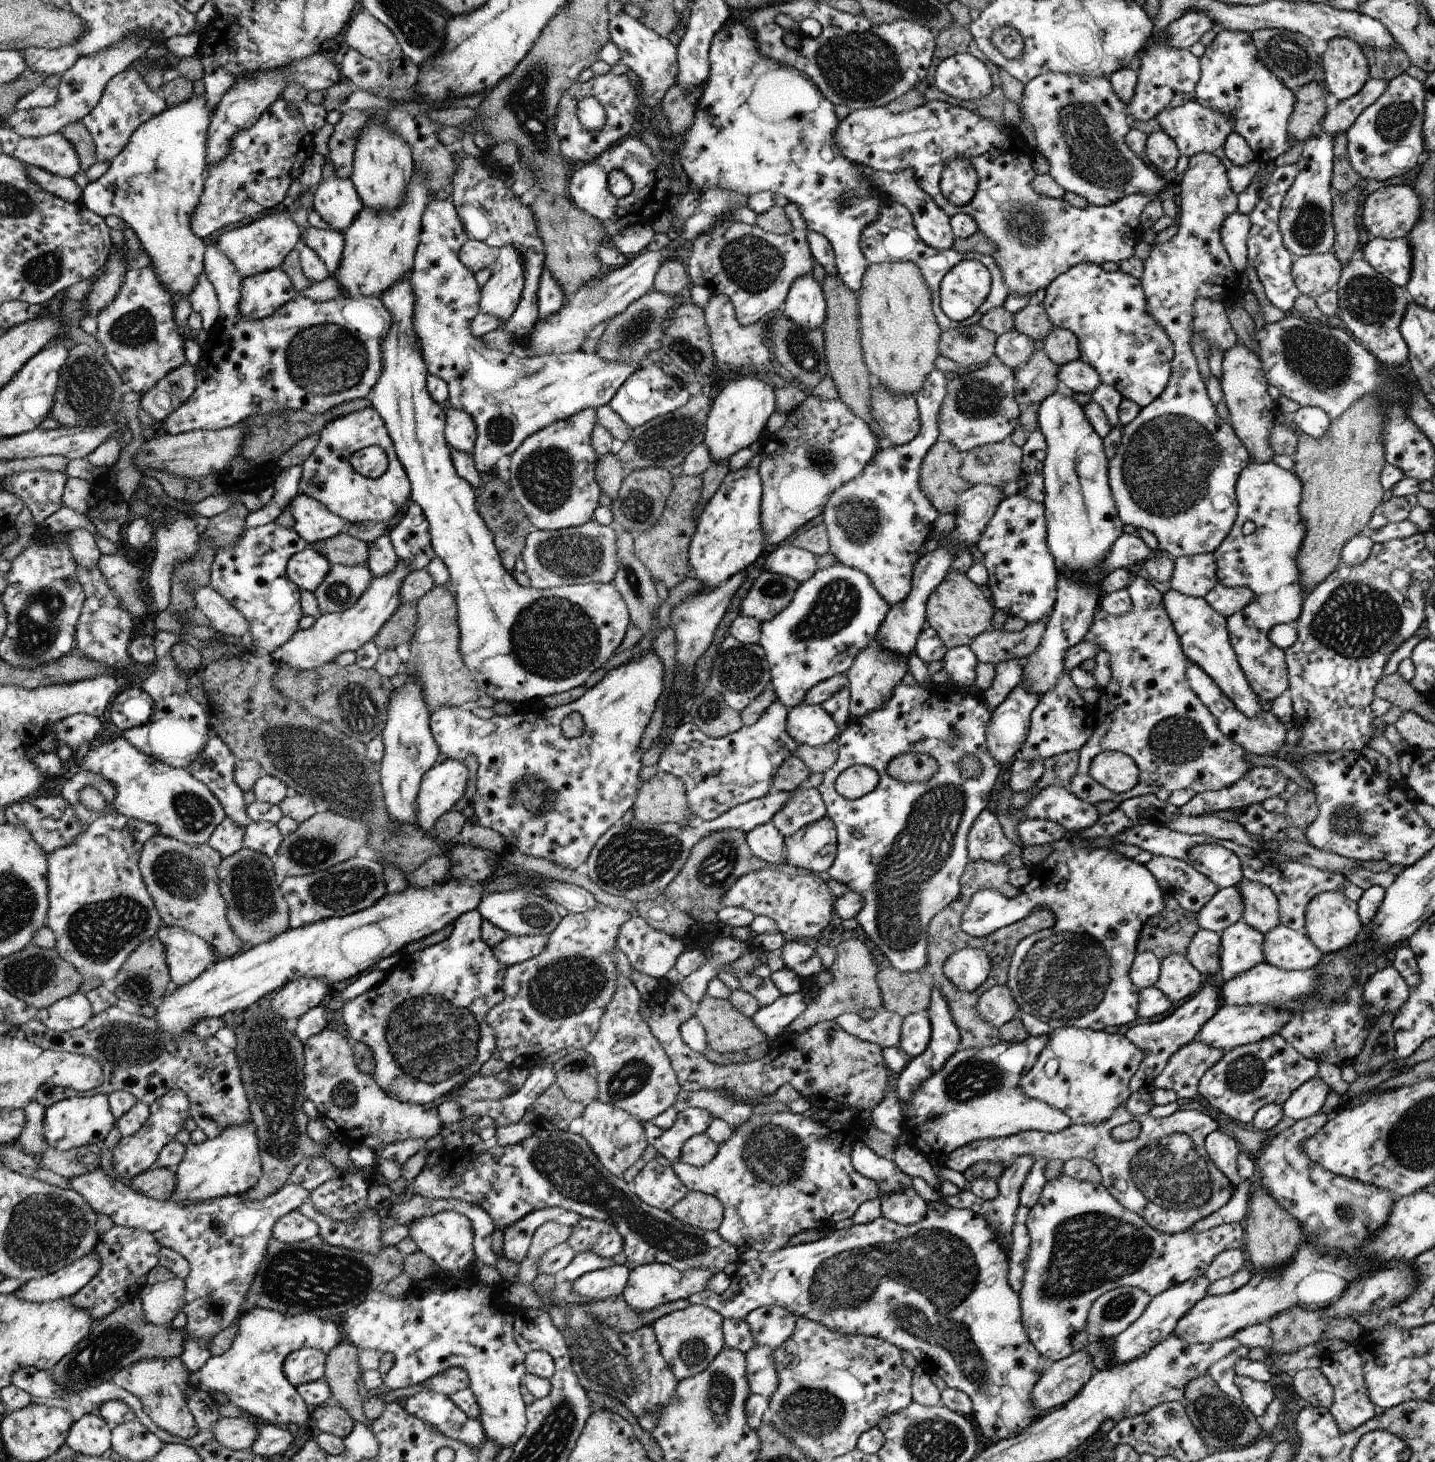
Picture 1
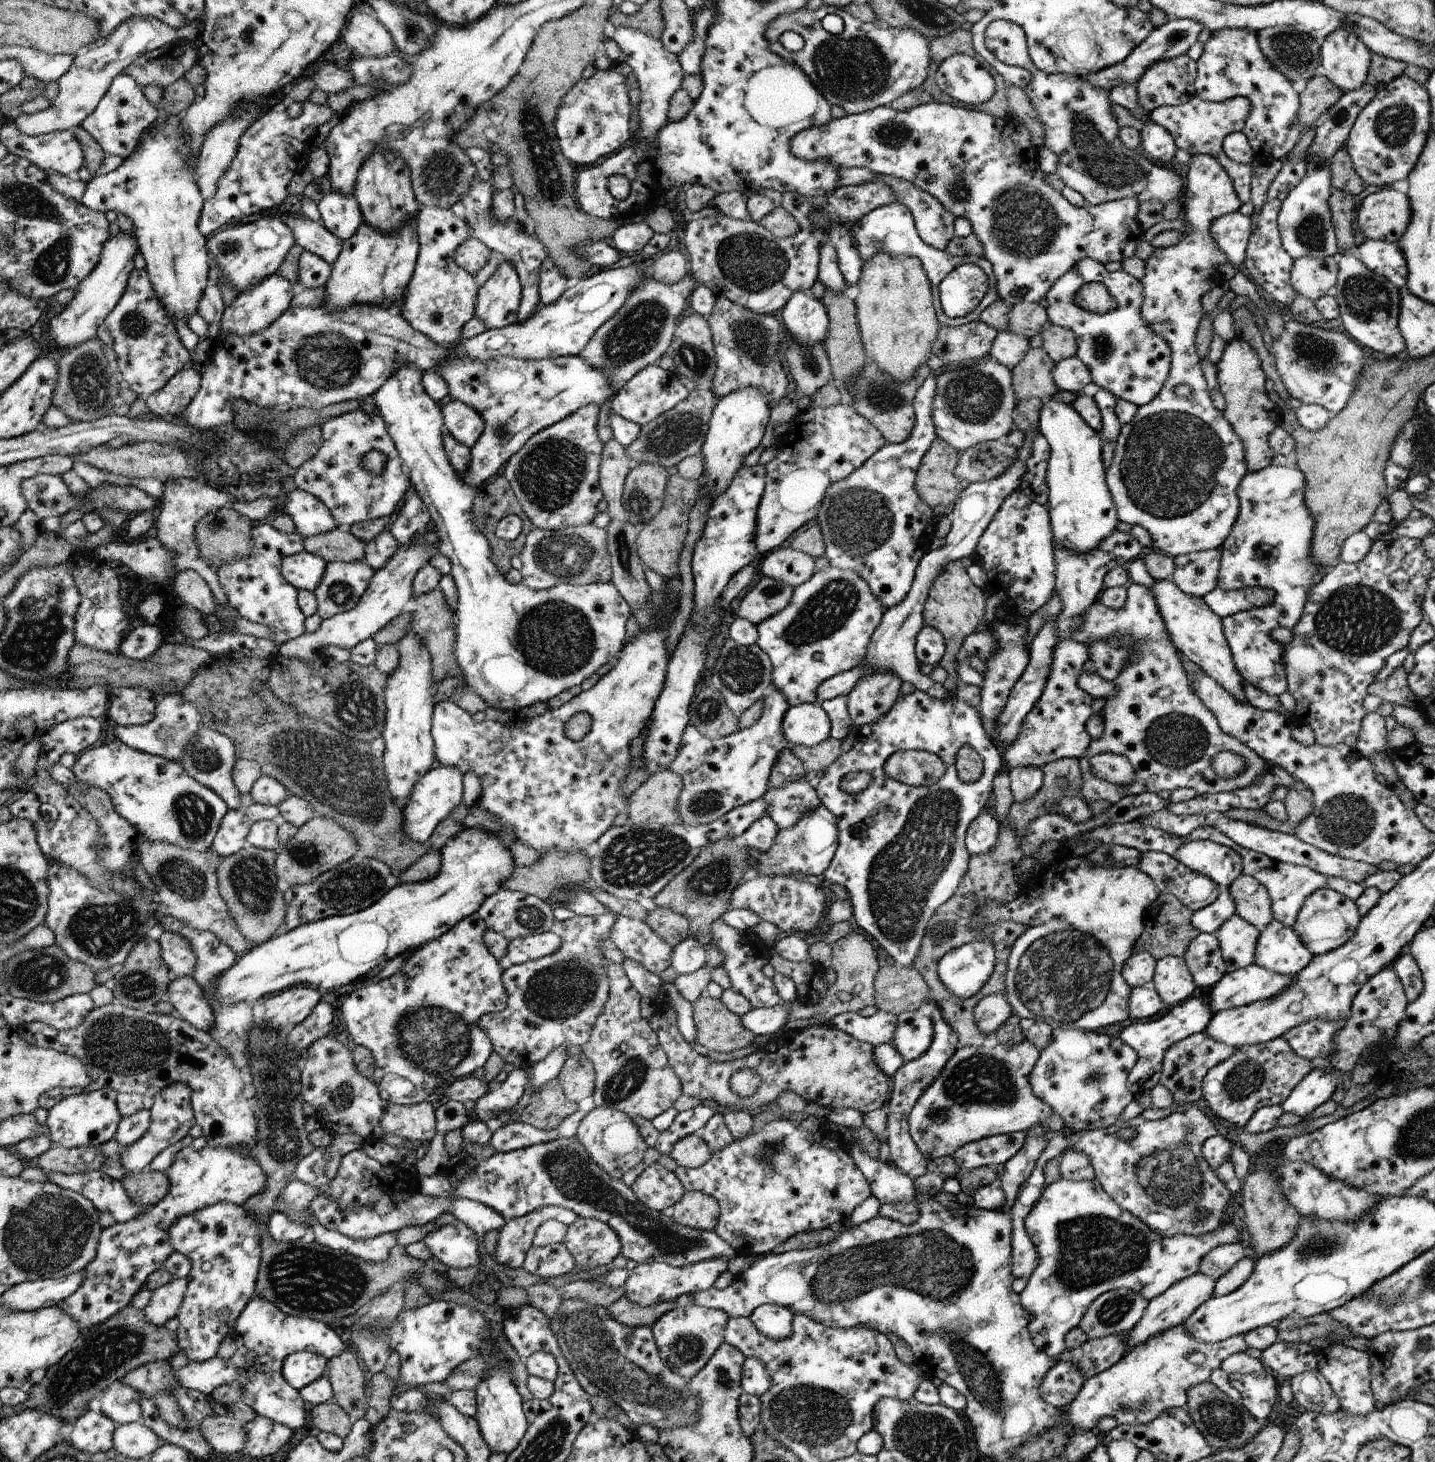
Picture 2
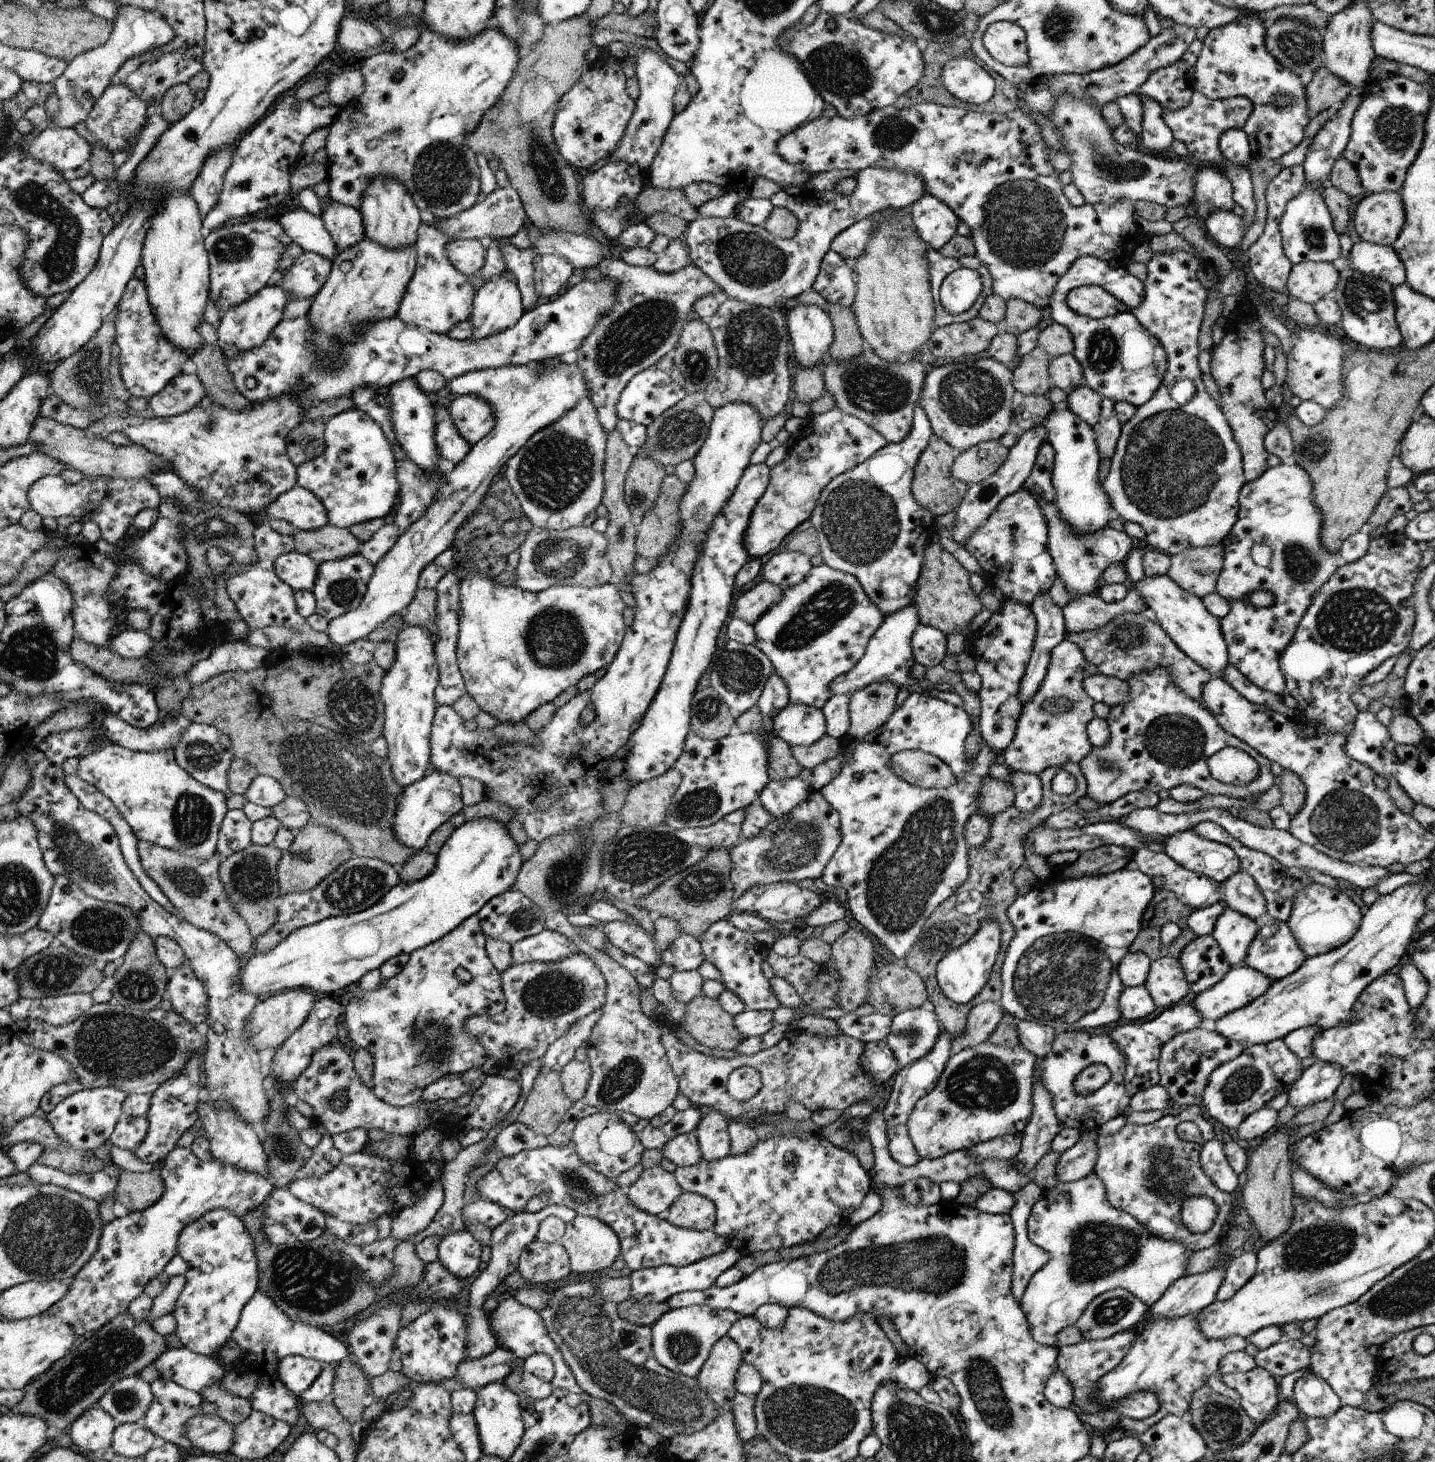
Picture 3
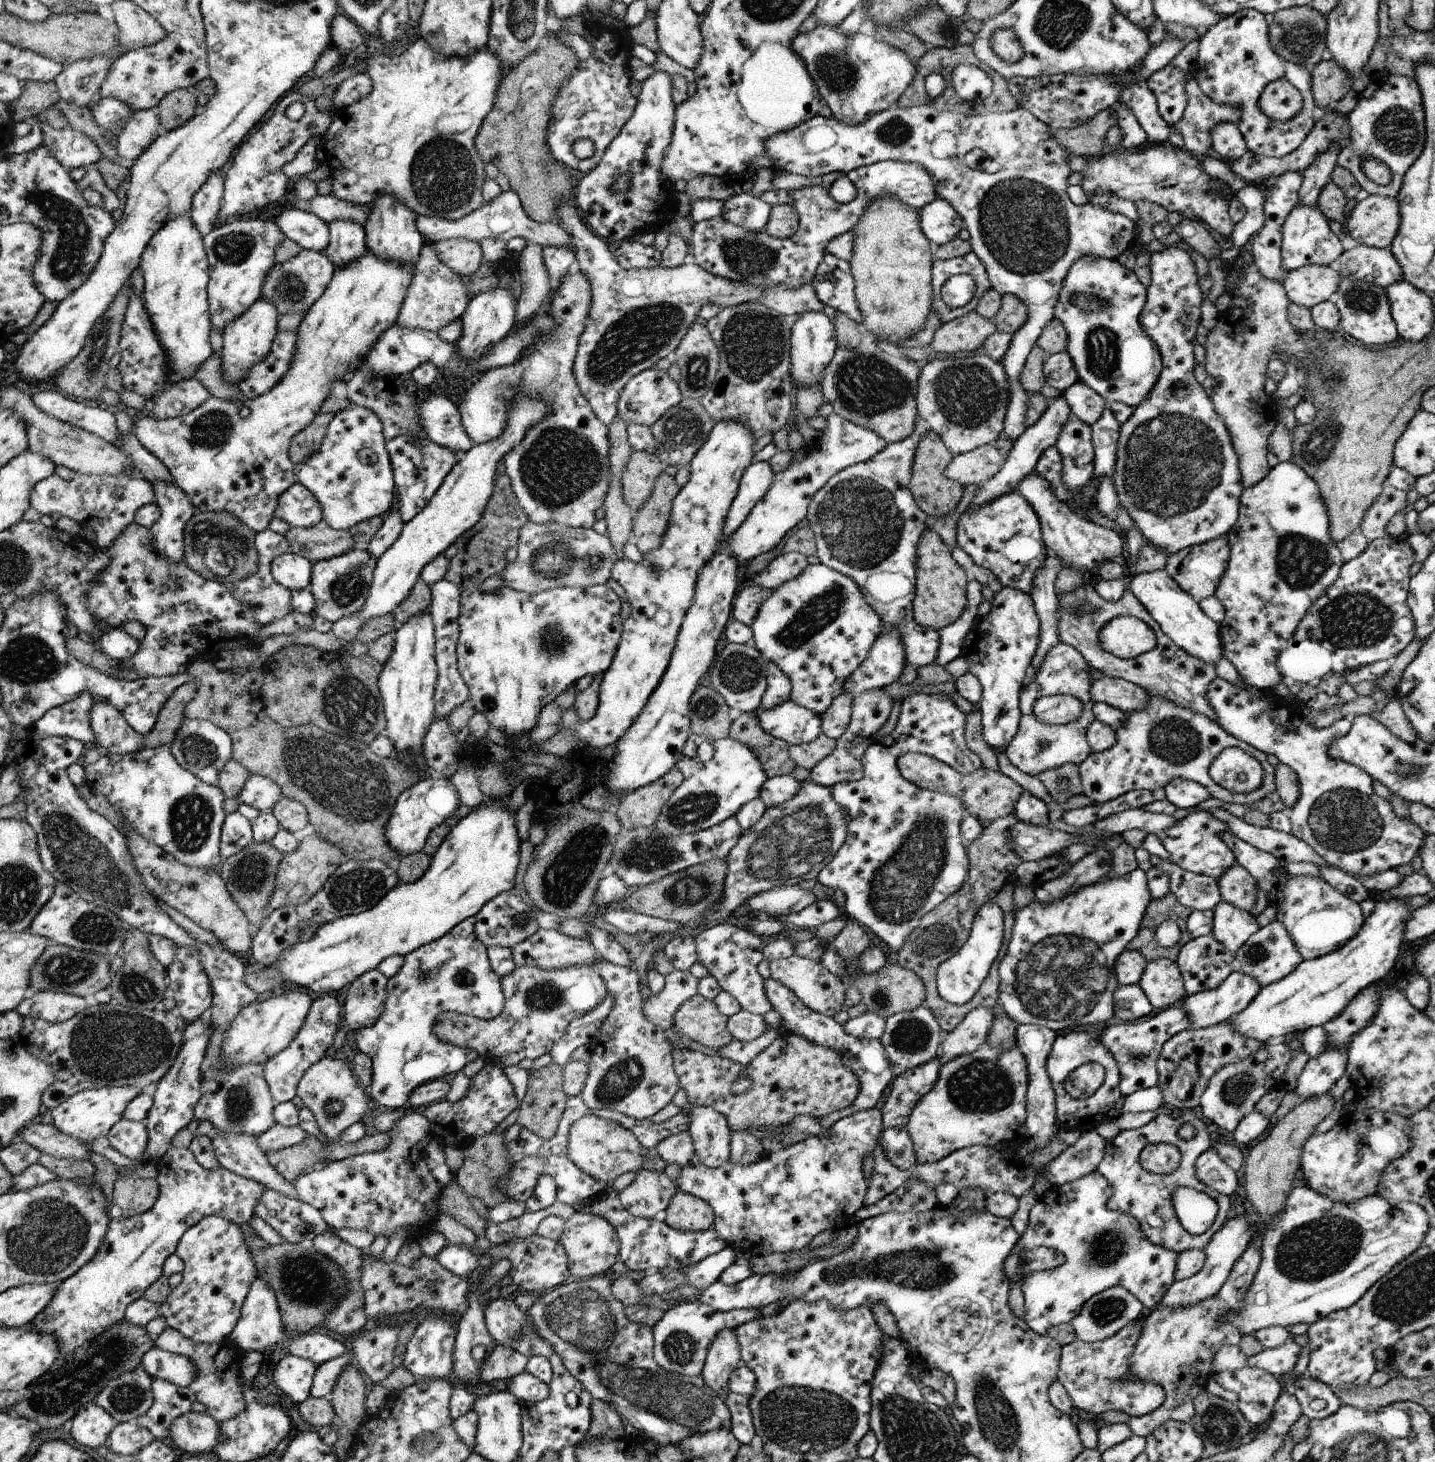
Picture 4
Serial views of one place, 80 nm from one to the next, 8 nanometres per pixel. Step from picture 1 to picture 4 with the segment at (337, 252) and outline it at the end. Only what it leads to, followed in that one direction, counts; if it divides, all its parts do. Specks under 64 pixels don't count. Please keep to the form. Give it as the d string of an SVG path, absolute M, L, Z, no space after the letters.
M293 208L284 211L275 223L302 249L324 252L329 246L329 224L314 213Z

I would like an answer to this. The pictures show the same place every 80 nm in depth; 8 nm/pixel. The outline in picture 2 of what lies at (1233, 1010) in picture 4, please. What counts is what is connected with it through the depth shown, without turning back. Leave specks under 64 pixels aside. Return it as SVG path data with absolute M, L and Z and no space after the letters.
M1252 963L1226 973L1203 994L1206 995L1209 1009L1214 1016L1217 1012L1243 1007L1274 996L1282 992L1292 979L1292 975L1281 975Z

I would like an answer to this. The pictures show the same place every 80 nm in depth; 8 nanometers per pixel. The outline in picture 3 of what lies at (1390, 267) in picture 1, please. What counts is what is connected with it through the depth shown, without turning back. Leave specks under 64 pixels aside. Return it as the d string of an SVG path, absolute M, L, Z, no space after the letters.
M1362 240L1354 243L1349 252L1349 265L1360 274L1385 280L1393 287L1406 280L1404 263L1393 246Z

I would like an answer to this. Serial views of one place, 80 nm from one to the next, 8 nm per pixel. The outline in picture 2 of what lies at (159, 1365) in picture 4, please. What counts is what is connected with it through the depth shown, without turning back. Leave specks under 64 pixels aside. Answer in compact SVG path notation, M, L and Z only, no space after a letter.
M254 1296L236 1322L232 1336L237 1344L236 1352L230 1360L216 1356L204 1362L193 1361L180 1349L169 1359L173 1373L180 1387L186 1387L210 1395L214 1388L222 1384L240 1382L243 1401L258 1415L268 1417L296 1430L308 1418L309 1406L284 1377L284 1362L289 1355L308 1351L326 1360L332 1360L344 1352L344 1342L322 1321L313 1318L293 1317L282 1312L265 1298Z

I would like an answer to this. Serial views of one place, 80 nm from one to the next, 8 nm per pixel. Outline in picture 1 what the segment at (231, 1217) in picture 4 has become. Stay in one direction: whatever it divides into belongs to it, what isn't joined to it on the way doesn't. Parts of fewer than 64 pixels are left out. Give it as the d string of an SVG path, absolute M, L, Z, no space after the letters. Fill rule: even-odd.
M251 1120L243 1125L232 1125L214 1140L206 1139L202 1144L186 1144L186 1152L176 1167L177 1190L170 1200L179 1205L227 1196L244 1195L262 1176L260 1144ZM114 1224L106 1233L99 1235L97 1240L95 1252L100 1257L100 1271L69 1300L80 1309L86 1308L95 1321L112 1315L122 1304L142 1296L142 1289L148 1285L146 1275L159 1264L162 1247L149 1230Z

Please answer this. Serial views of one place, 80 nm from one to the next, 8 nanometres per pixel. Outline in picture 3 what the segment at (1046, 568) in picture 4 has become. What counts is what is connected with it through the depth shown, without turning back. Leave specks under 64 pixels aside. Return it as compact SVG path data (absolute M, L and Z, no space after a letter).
M1049 590L1038 595L1030 607L1037 620L1037 634L1030 662L1020 683L1019 699L1022 706L1025 702L1030 702L1036 694L1046 676L1051 650L1065 639L1067 632L1062 609L1054 604Z

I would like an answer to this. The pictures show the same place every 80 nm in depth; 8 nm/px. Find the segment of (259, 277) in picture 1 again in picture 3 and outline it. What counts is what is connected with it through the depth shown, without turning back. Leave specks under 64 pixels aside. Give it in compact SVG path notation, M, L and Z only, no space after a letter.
M273 282L254 295L252 299L237 307L230 307L221 318L217 326L218 344L228 359L235 359L242 352L252 350L264 344L274 328L283 319L283 312L287 305L287 292L277 287Z

